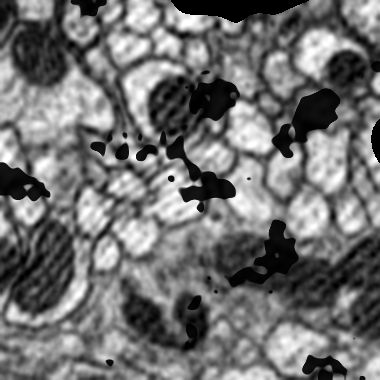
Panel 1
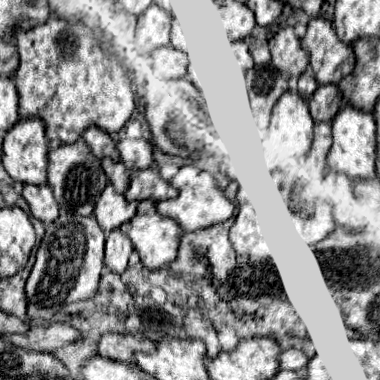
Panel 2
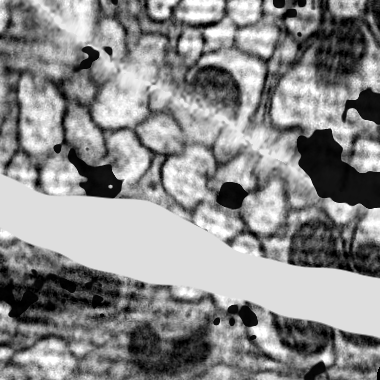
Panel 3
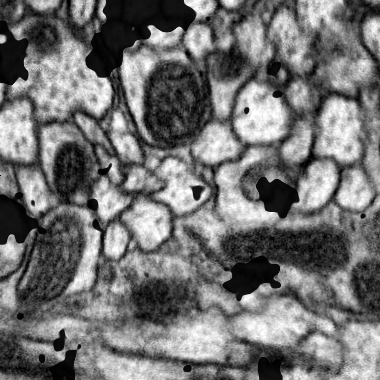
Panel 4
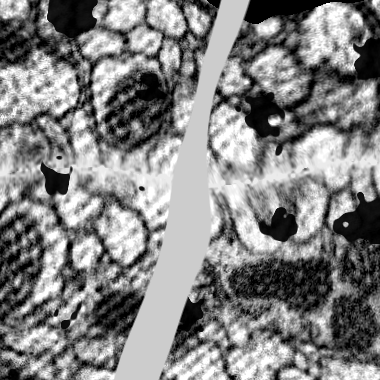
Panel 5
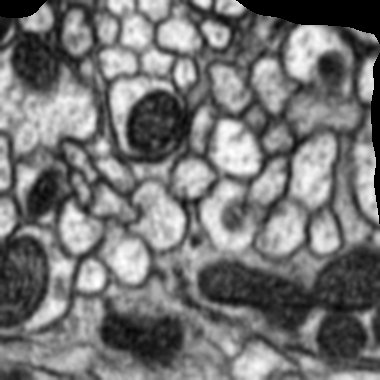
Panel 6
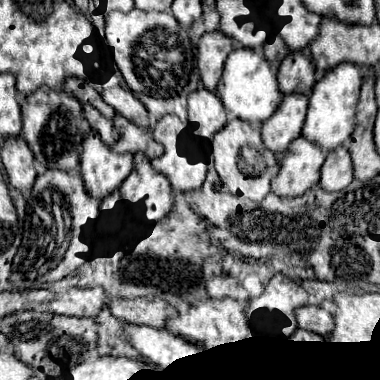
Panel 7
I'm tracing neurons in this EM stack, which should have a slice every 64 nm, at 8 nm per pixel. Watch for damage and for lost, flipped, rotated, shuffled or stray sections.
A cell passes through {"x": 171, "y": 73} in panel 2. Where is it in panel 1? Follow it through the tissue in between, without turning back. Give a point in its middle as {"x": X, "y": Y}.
{"x": 169, "y": 44}

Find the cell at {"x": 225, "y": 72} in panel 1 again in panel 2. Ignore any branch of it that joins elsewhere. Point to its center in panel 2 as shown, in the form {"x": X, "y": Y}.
{"x": 287, "y": 55}

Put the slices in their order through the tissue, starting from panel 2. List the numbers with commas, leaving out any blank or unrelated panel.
2, 4, 5, 7, 6, 3, 1

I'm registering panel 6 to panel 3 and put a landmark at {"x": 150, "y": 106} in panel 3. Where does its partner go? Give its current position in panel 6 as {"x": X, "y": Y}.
{"x": 204, "y": 151}

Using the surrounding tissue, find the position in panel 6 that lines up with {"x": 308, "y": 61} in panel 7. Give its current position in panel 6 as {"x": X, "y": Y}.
{"x": 289, "y": 125}

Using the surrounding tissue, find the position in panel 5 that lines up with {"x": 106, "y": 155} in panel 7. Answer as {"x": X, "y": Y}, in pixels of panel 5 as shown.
{"x": 75, "y": 192}

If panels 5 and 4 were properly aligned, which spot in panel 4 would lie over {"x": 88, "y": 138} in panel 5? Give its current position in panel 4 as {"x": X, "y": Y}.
{"x": 131, "y": 141}

